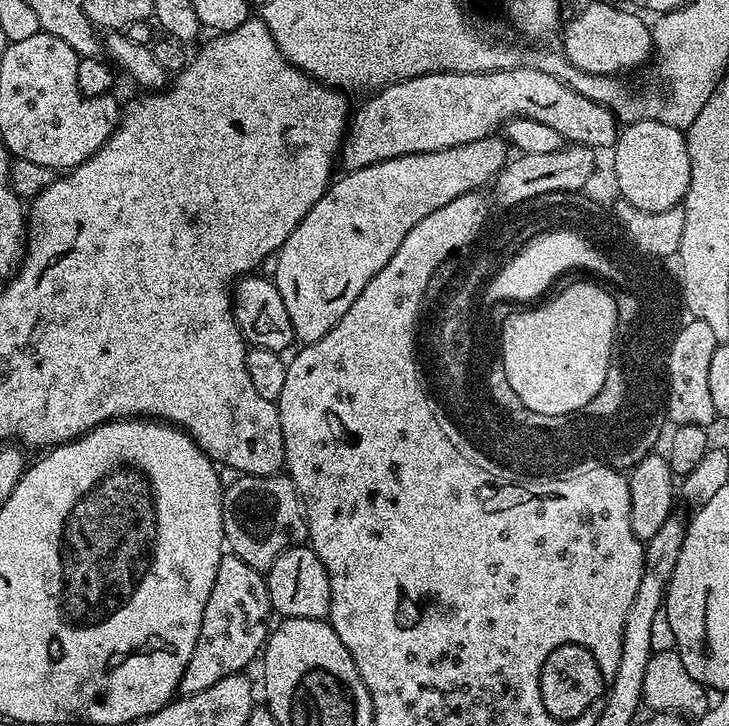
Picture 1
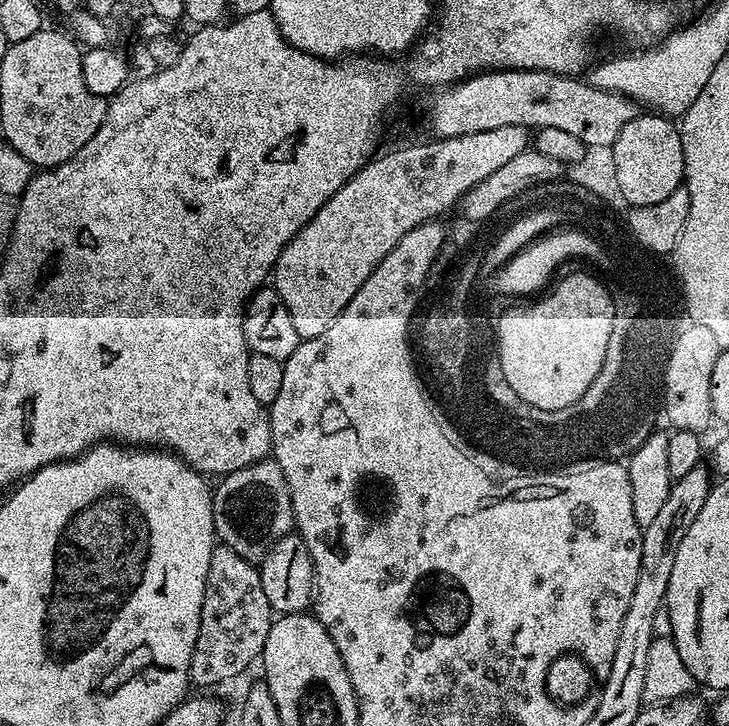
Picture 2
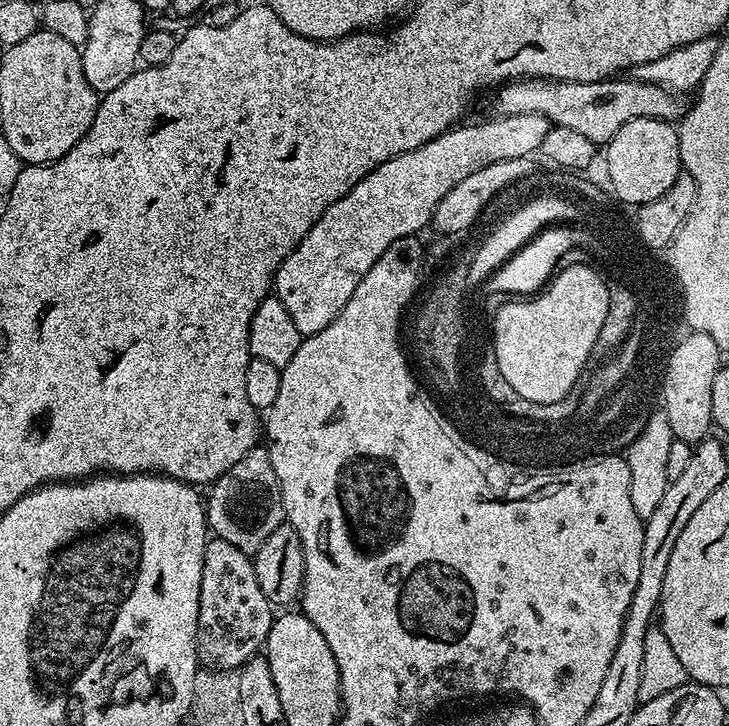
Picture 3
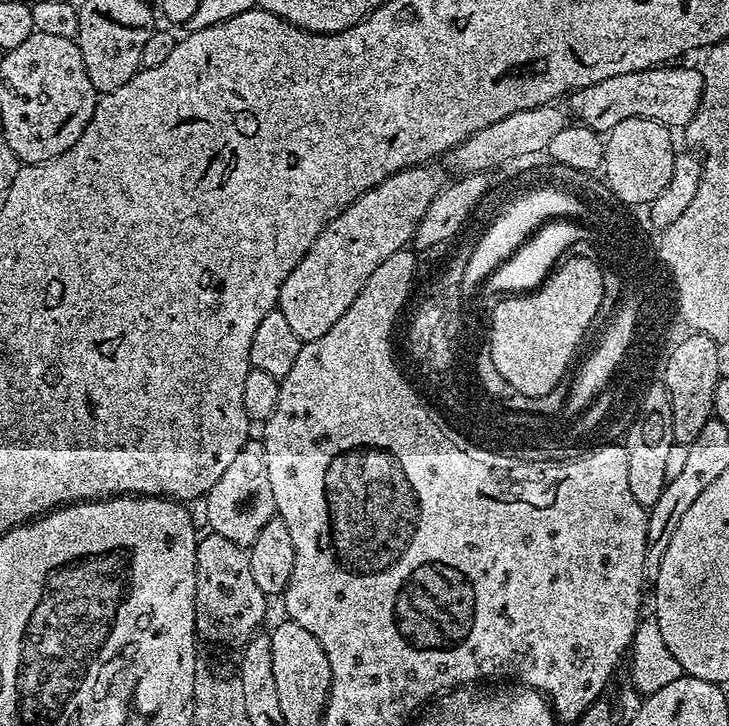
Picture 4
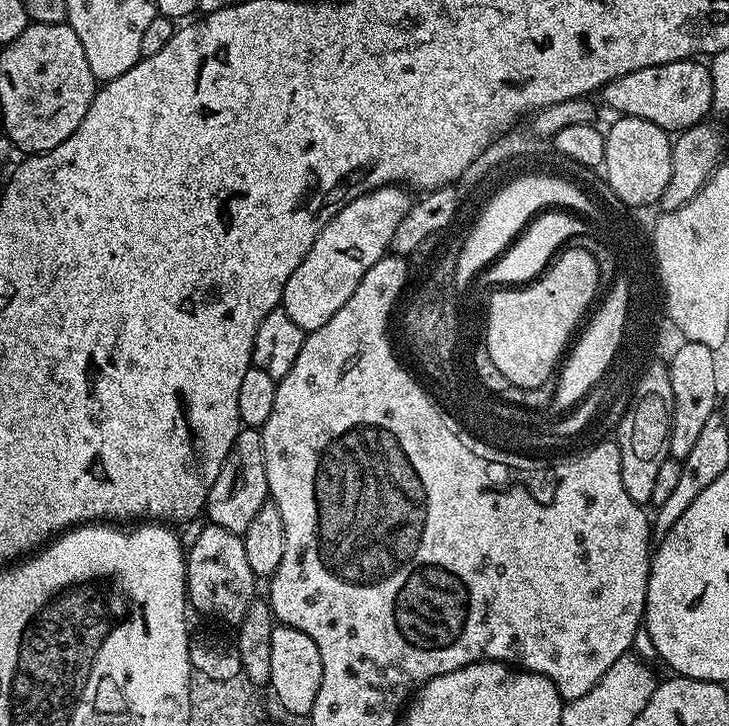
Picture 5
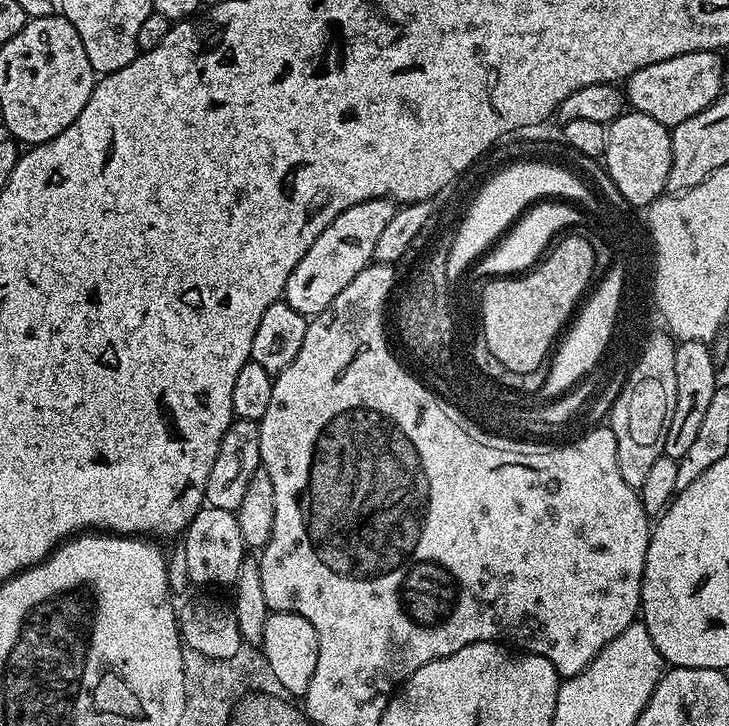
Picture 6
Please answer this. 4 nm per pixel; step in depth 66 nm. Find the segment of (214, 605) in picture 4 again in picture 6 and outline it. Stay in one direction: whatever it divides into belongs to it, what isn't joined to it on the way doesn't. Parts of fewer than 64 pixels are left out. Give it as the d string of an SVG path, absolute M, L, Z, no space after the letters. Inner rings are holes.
M207 506L188 523L182 533L184 540L184 568L196 584L235 585L238 570L246 555L246 545L242 530L238 530L238 518L230 510L218 510Z

